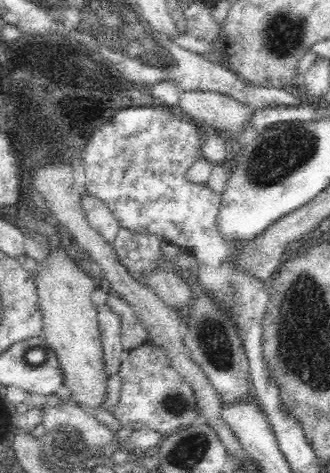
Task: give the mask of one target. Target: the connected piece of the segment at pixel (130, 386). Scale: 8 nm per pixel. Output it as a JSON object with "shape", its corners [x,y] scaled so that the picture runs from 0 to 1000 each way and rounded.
{"shape":[[[442,723],[379,744],[358,789],[370,803],[370,825],[336,873],[376,905],[458,905],[503,922],[527,909],[603,892],[582,820],[558,805],[558,797],[533,786],[479,732]]]}

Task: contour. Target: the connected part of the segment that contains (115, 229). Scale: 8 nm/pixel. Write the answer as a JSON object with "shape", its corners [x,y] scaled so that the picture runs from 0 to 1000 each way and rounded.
{"shape":[[[255,410],[245,416],[245,440],[273,478],[288,482],[327,510],[327,516],[352,520],[367,478],[321,429],[288,414]]]}

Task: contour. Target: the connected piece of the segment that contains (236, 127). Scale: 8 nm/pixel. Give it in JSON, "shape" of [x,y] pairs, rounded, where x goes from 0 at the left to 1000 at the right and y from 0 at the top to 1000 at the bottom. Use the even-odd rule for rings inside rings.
{"shape":[[[552,192],[539,211],[558,249],[600,264],[618,260],[667,271],[685,285],[721,288],[764,241],[764,226],[739,226],[664,195]]]}

